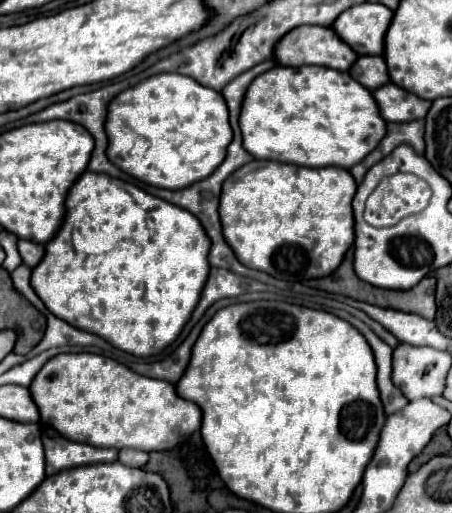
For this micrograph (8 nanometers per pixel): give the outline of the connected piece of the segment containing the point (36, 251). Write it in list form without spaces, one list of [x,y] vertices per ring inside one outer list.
[[[18,240],[18,252],[22,256],[22,262],[34,268],[44,256],[44,246],[38,242],[30,242],[30,240]]]

